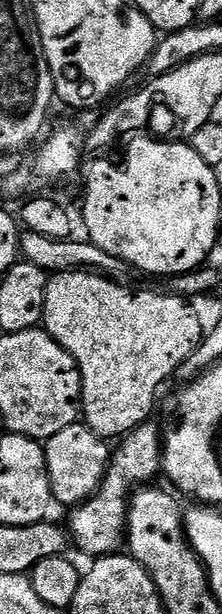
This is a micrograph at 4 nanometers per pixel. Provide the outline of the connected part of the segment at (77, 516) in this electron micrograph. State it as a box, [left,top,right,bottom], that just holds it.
[66,421,162,557]

